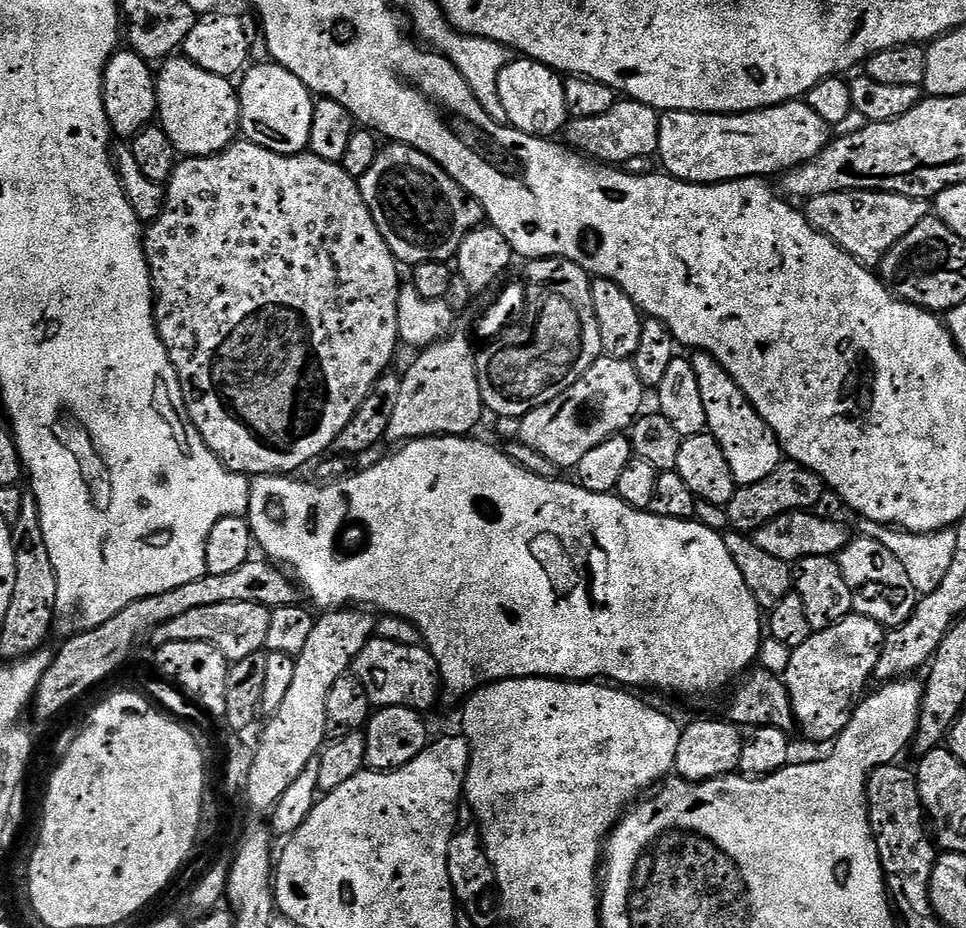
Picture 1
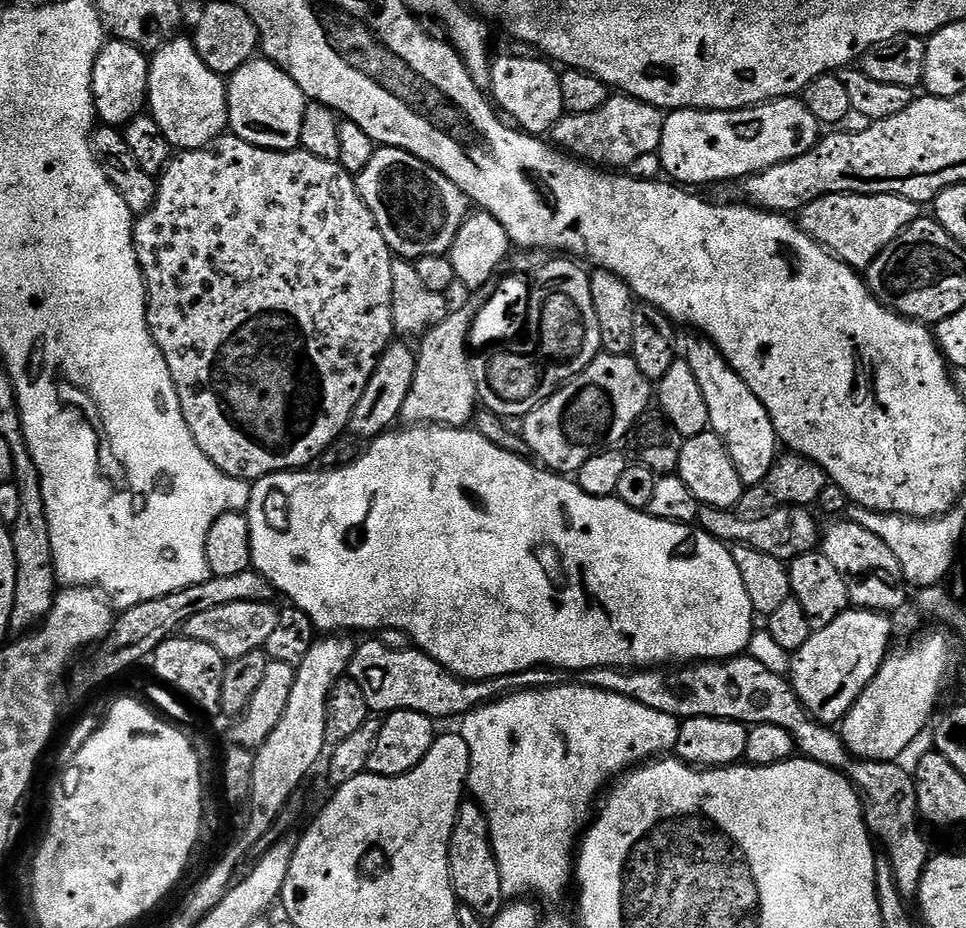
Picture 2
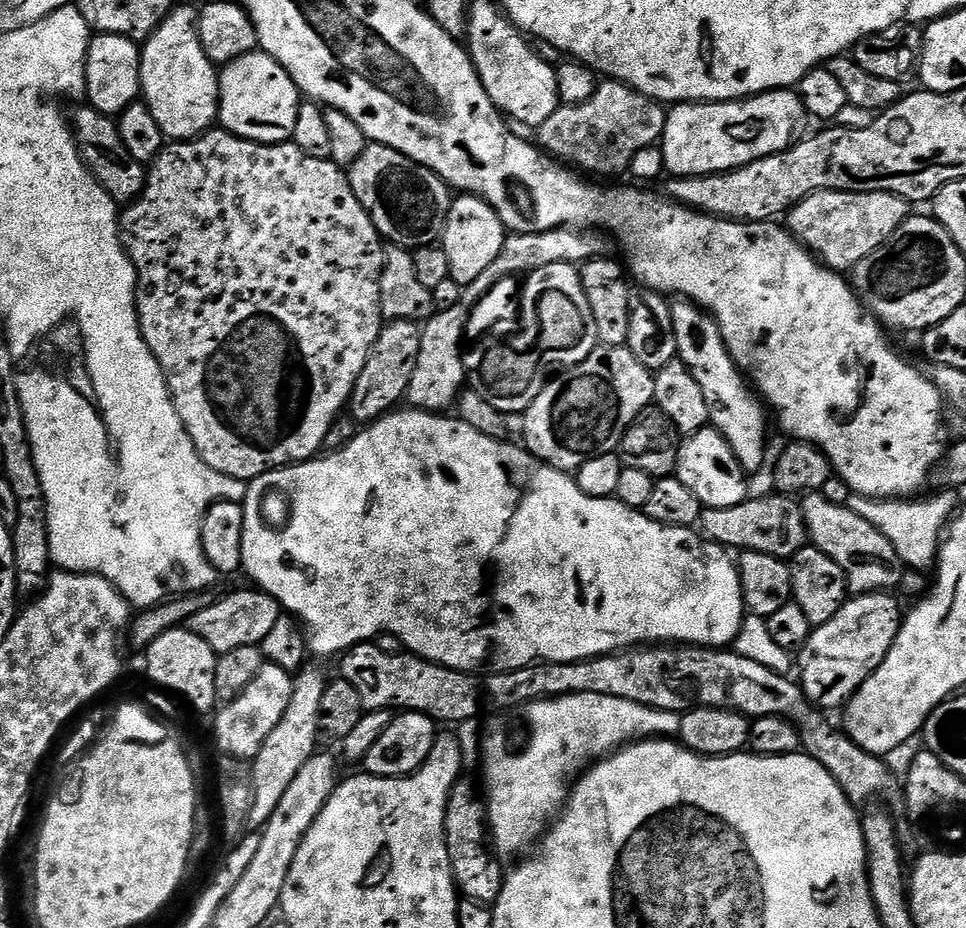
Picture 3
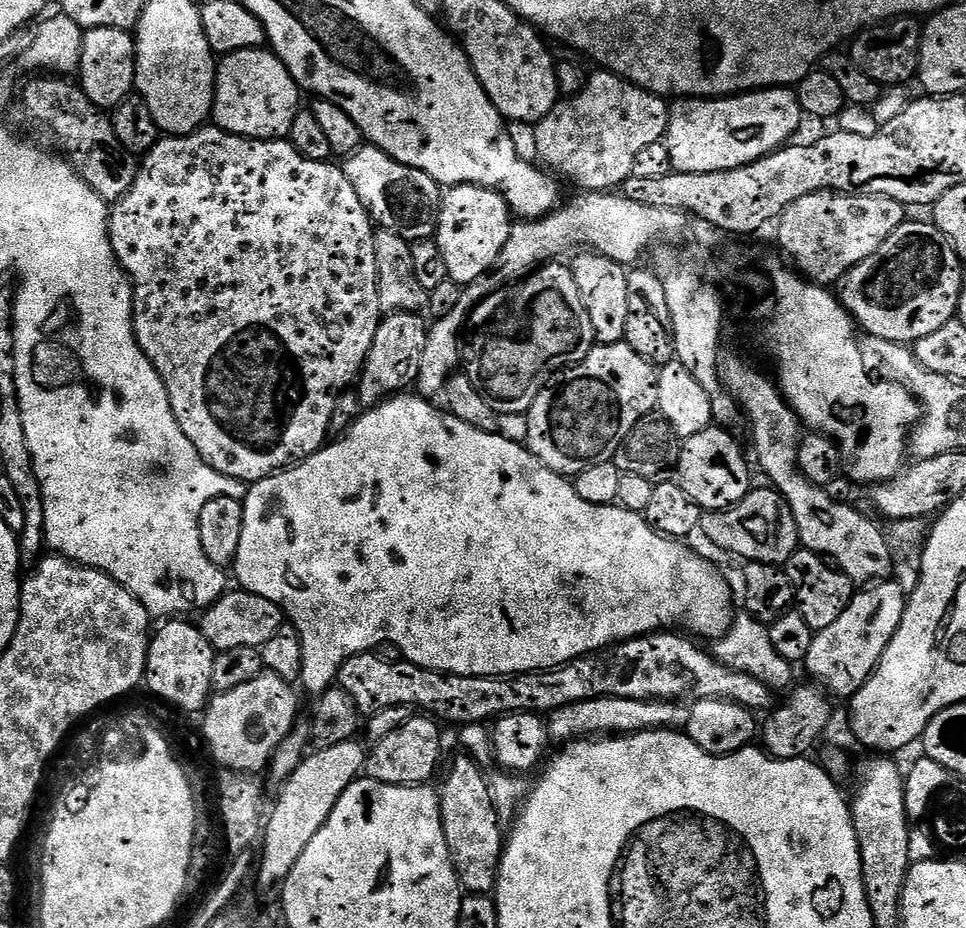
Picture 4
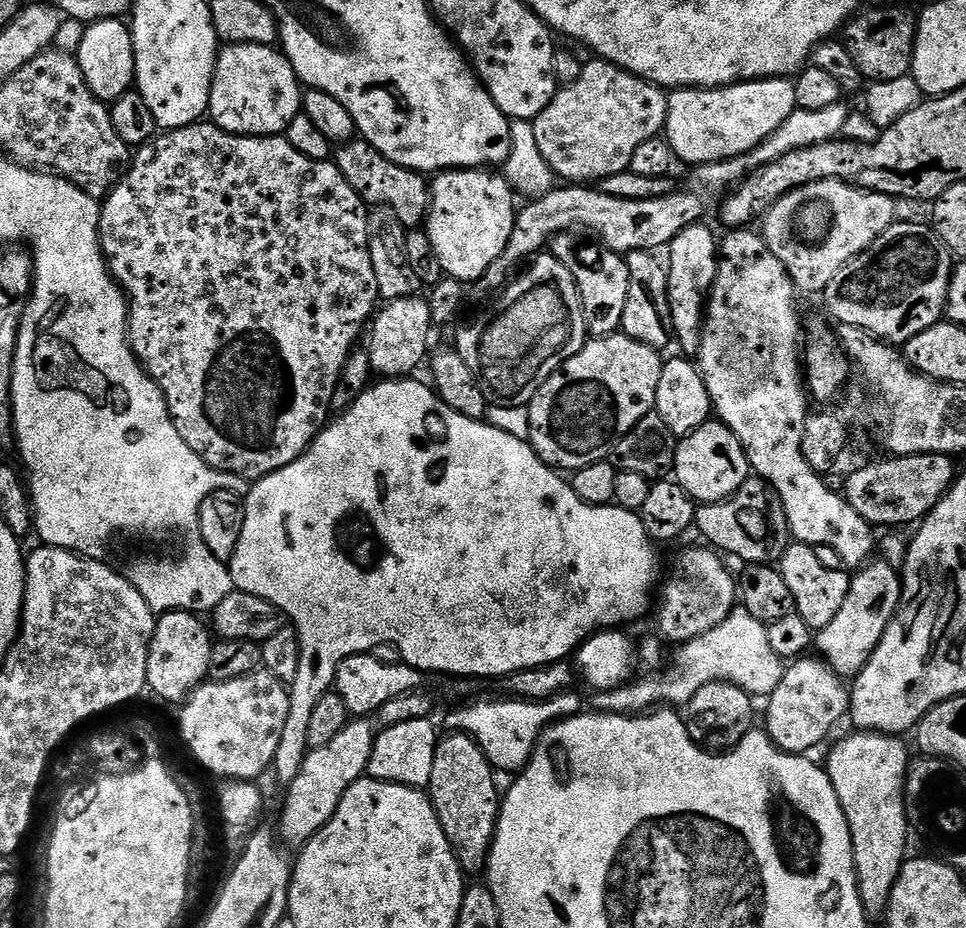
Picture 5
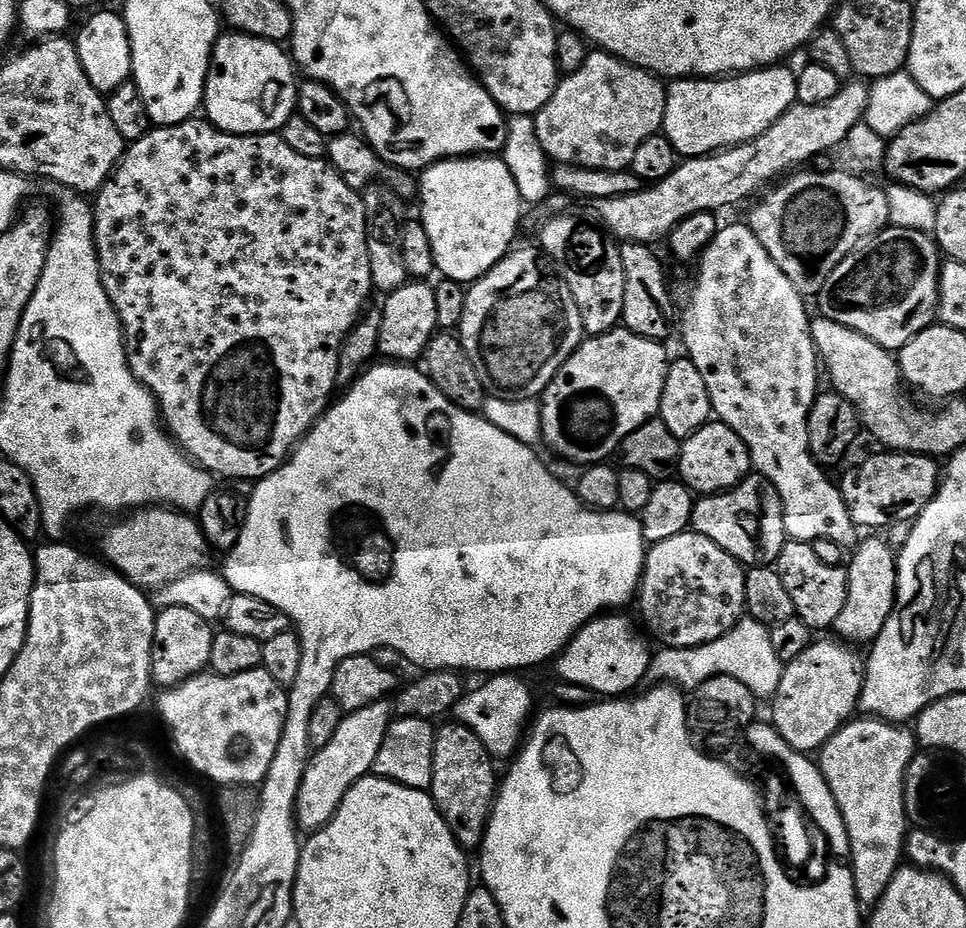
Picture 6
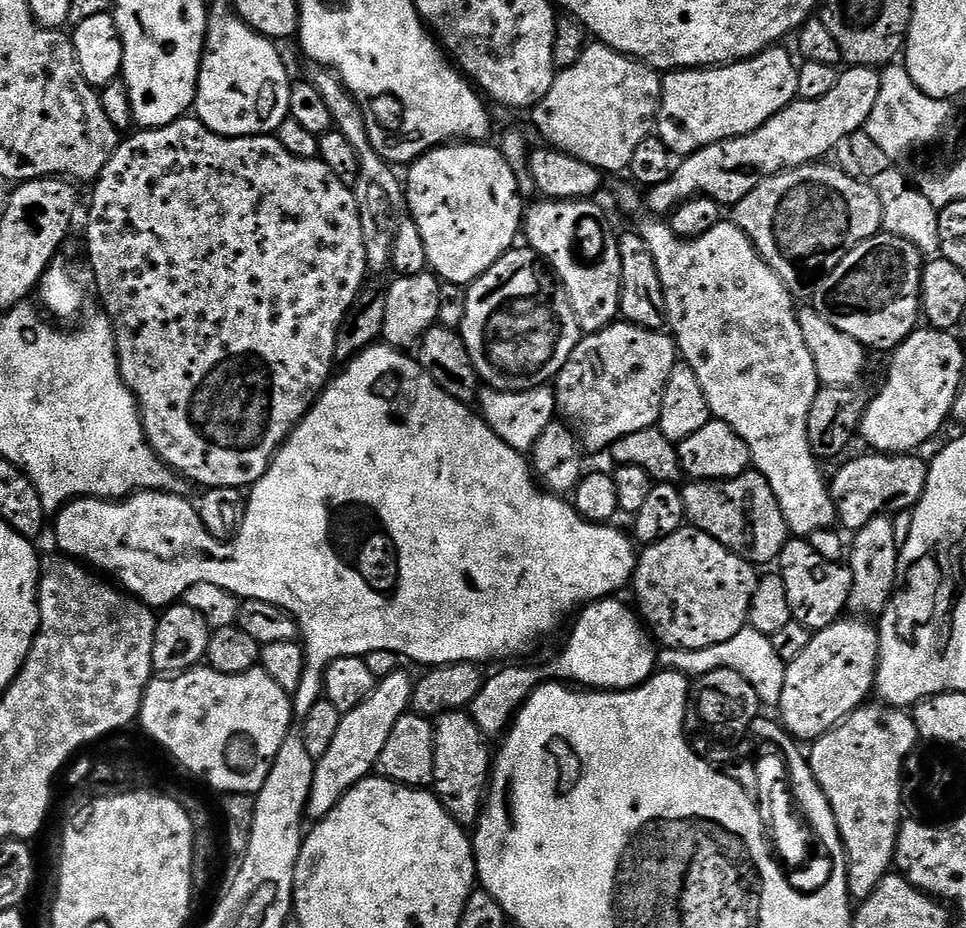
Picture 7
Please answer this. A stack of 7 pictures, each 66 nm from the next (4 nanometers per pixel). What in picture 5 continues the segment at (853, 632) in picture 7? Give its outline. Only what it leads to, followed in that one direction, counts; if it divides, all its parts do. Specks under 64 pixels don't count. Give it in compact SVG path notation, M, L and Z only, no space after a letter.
M808 659L789 663L782 682L778 682L778 690L766 700L768 709L764 712L763 727L783 752L811 753L811 748L818 747L835 730L836 723L850 712L850 688L845 677L837 674L825 660Z

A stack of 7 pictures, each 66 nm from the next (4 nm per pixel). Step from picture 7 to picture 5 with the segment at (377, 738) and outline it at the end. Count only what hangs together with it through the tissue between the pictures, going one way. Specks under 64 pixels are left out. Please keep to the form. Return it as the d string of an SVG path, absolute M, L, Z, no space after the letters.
M356 718L349 721L349 724L329 745L313 749L305 756L298 778L285 791L287 794L284 809L280 812L278 836L289 849L299 850L308 841L313 840L336 813L349 786L365 775L370 754L373 753L376 733L372 722L368 718Z

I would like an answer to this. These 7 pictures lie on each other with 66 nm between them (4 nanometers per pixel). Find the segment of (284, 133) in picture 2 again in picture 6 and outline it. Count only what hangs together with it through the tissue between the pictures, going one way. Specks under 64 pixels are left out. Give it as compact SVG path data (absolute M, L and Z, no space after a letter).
M229 31L227 34L221 35L216 45L212 48L212 65L208 71L208 81L204 87L203 111L208 111L206 115L207 123L213 124L215 128L219 128L222 132L232 132L236 136L262 136L265 134L279 133L284 123L296 112L296 90L298 87L297 69L294 67L294 61L287 51L281 45L275 44L273 40L263 40L262 38L254 38L253 36L243 36L240 32Z

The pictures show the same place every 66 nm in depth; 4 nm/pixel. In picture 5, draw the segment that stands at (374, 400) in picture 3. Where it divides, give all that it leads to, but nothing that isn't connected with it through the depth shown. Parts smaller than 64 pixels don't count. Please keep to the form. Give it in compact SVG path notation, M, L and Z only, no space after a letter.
M423 295L407 296L387 301L375 313L367 333L366 347L370 354L373 373L380 378L408 378L420 363L430 356L428 339L432 336L434 325L430 318L430 306Z

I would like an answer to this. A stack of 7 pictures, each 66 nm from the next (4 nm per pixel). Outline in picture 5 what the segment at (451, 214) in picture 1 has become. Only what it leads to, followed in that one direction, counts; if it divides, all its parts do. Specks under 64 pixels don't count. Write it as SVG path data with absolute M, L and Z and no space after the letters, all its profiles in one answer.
M363 138L354 139L349 144L339 145L334 152L334 162L340 173L346 178L346 182L350 182L353 190L364 199L365 205L389 208L398 218L398 222L402 222L404 227L409 230L419 229L425 223L430 203L430 184L421 173L390 162L381 152L376 152L373 148L368 147L368 143Z

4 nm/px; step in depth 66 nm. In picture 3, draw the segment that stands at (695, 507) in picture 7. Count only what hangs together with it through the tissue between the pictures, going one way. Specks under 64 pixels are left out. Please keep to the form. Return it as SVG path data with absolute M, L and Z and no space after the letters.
M771 494L743 500L733 508L704 508L700 514L699 527L713 544L725 549L761 552L781 558L791 558L799 548L809 543L808 527L804 521L804 509L796 504L791 495Z

